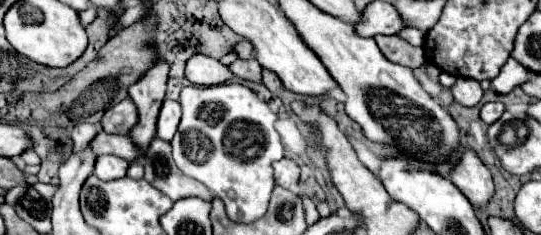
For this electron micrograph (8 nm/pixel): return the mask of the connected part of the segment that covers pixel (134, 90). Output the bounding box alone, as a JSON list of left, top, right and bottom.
[129,56,169,150]

